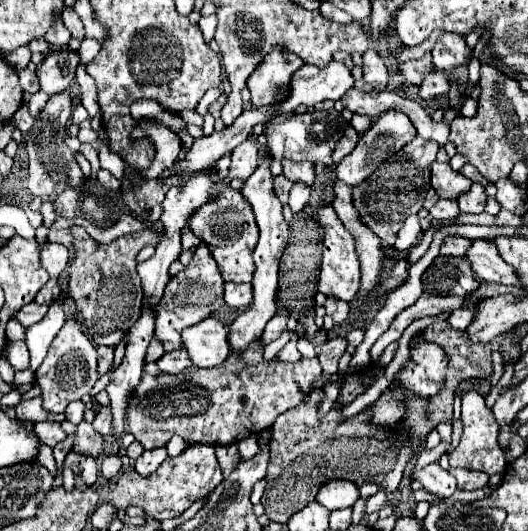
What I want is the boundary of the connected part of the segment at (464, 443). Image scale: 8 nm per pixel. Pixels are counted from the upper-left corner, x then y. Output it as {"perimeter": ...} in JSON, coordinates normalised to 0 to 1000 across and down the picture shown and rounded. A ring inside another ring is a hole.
{"perimeter":[[[898,733],[875,748],[875,800],[879,800],[879,815],[875,815],[867,846],[852,853],[852,876],[917,887],[924,895],[947,891],[958,879],[958,864],[951,846],[943,842],[943,797],[936,789],[932,770],[920,766],[917,748]]]}

